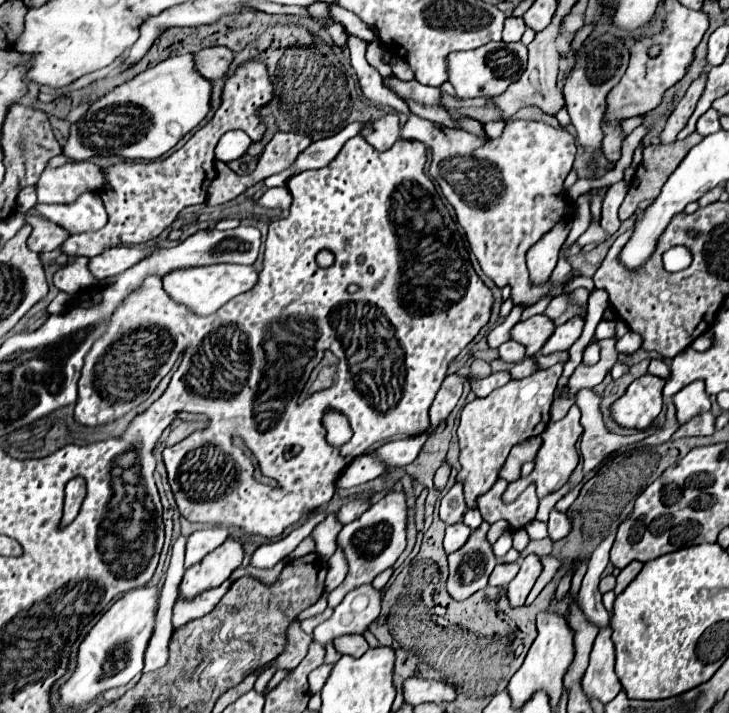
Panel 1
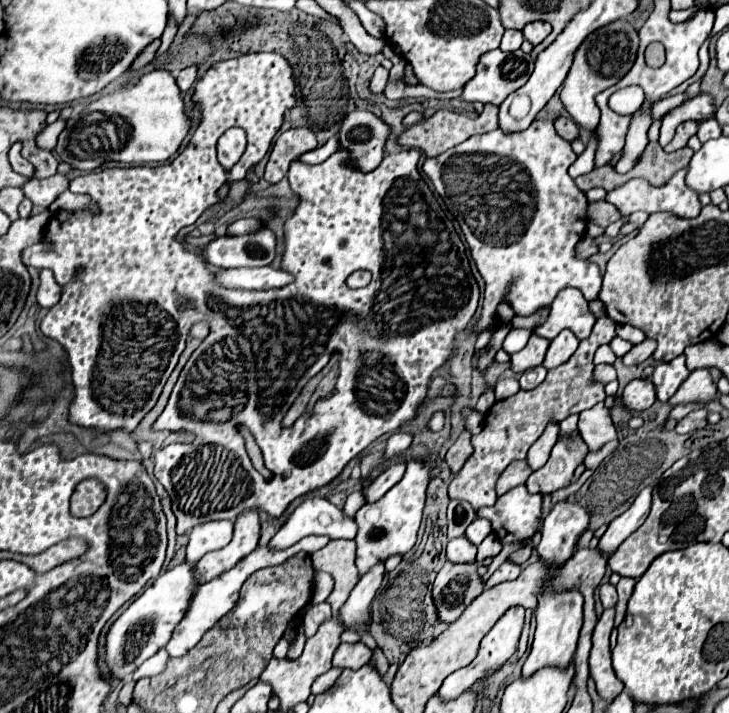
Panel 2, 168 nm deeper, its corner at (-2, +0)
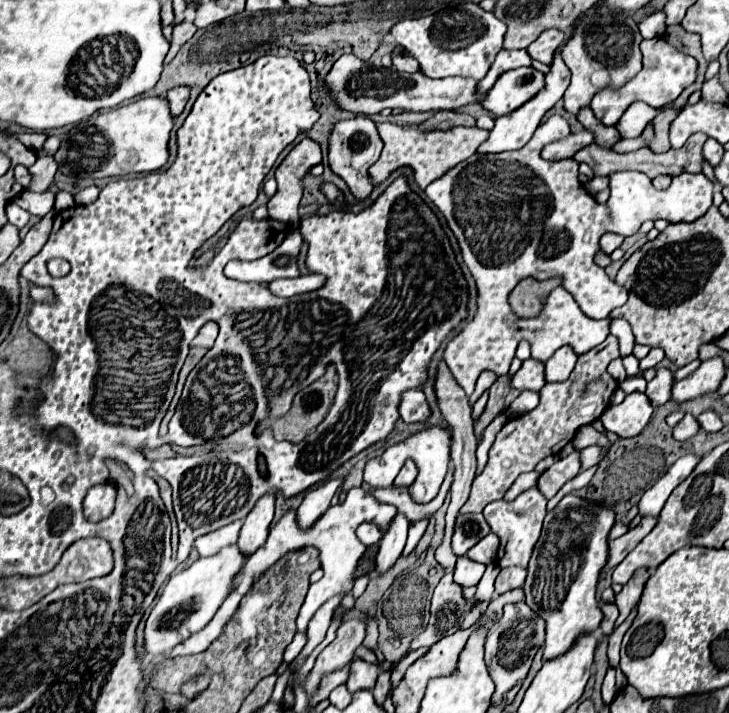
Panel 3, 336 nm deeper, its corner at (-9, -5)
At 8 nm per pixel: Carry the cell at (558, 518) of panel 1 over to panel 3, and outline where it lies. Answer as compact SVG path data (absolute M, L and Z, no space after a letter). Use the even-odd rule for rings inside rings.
M568 494L546 514L542 536L536 542L524 582L526 604L546 622L542 660L562 656L582 636L594 632L602 622L596 584L608 556L608 532L614 526L614 510Z

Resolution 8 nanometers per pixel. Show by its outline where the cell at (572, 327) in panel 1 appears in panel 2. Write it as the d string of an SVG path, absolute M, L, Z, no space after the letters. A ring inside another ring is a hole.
M561 331L551 341L551 345L547 349L547 355L545 355L545 361L543 361L543 367L549 371L549 369L555 369L555 367L563 365L569 359L569 355L573 355L577 345L579 345L579 339L571 331Z

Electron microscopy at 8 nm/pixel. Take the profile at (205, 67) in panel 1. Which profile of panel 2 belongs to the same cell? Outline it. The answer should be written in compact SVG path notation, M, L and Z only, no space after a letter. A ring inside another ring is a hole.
M187 67L187 69L183 69L183 71L179 71L179 77L175 77L175 81L177 81L177 87L185 93L191 85L193 85L193 81L195 81L195 77L197 77L197 67Z

